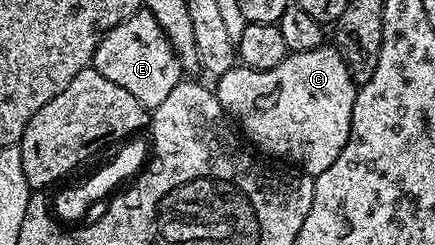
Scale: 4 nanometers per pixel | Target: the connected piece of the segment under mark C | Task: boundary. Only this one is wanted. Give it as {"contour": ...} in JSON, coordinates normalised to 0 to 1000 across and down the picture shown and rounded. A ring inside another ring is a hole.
{"contour":[[[747,176],[731,200],[664,216],[657,241],[648,241],[648,257],[639,257],[639,273],[621,273],[621,290],[559,273],[520,290],[520,306],[494,318],[492,376],[517,465],[540,498],[563,563],[570,555],[591,592],[586,604],[600,629],[646,641],[671,669],[664,678],[722,731],[733,706],[749,698],[749,682],[759,682],[768,649],[777,649],[786,600],[795,600],[805,567],[805,502],[814,469],[823,351],[811,331],[782,204]]]}

